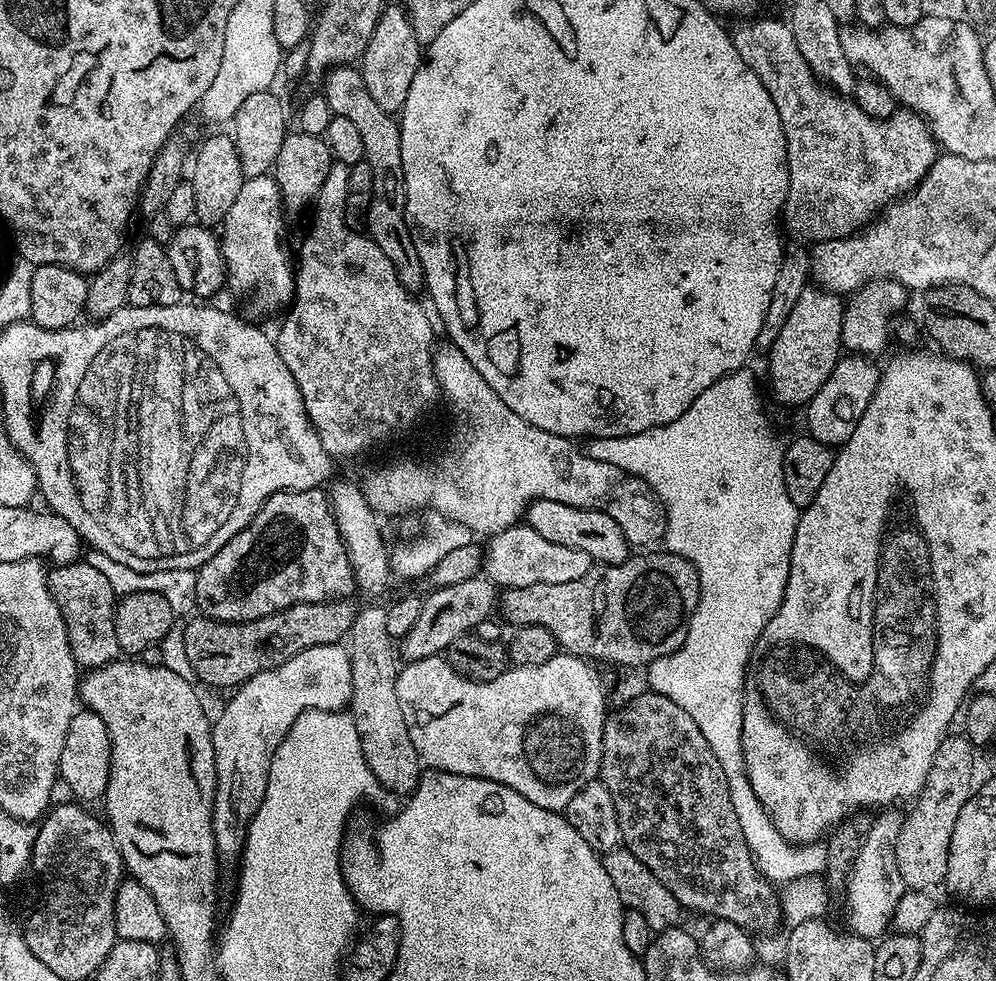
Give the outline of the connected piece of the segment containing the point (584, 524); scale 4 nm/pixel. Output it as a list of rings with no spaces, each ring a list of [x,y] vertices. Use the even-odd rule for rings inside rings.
[[[535,500],[526,513],[526,523],[546,542],[558,542],[558,546],[574,546],[583,550],[597,564],[620,564],[630,555],[630,545],[622,526],[599,508],[579,508],[566,506],[566,502]]]

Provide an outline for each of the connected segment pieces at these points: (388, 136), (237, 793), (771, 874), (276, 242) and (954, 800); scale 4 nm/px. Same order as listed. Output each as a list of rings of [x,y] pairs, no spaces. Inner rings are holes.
[[[341,66],[328,69],[322,81],[322,95],[329,102],[333,116],[347,118],[362,134],[364,161],[370,164],[373,174],[372,195],[366,209],[368,228],[366,234],[390,258],[394,265],[394,274],[398,274],[398,282],[406,286],[406,290],[416,294],[424,288],[424,271],[418,258],[418,250],[414,250],[414,238],[408,229],[404,213],[404,175],[402,174],[402,142],[400,126],[395,115],[387,113],[374,102],[372,95],[366,90],[361,69],[356,66]]]
[[[343,643],[310,646],[277,668],[250,677],[231,693],[228,705],[212,724],[216,793],[212,807],[212,833],[221,865],[235,865],[244,851],[248,823],[266,794],[270,762],[276,747],[286,738],[296,719],[310,710],[338,712],[349,707],[352,675],[349,649]]]
[[[736,740],[736,768],[728,768],[728,760],[718,760],[722,766],[722,774],[726,774],[726,782],[730,786],[730,802],[734,802],[734,814],[738,814],[738,826],[742,826],[742,834],[746,838],[746,846],[752,852],[756,861],[756,870],[765,880],[776,886],[784,886],[791,880],[803,876],[815,876],[825,871],[827,850],[820,842],[813,842],[803,846],[789,844],[782,838],[782,834],[774,826],[768,811],[760,805],[760,799],[748,781],[748,775],[742,774],[744,769],[744,755],[742,744]]]
[[[271,175],[250,176],[238,191],[238,196],[230,205],[230,210],[224,216],[222,227],[219,229],[220,249],[224,255],[224,270],[226,284],[230,289],[241,292],[252,299],[252,304],[260,312],[276,312],[280,307],[291,305],[296,294],[296,277],[294,264],[288,261],[288,252],[284,249],[284,205],[280,202],[280,191]]]
[[[963,734],[945,735],[943,742],[938,746],[938,754],[934,754],[934,762],[930,766],[930,774],[922,786],[919,796],[911,801],[910,809],[904,817],[904,824],[898,834],[895,861],[902,880],[912,890],[928,890],[931,884],[944,884],[944,875],[948,865],[948,847],[950,834],[954,834],[954,822],[958,822],[958,814],[962,806],[971,798],[974,791],[972,785],[972,771],[976,768],[976,753],[974,747]]]

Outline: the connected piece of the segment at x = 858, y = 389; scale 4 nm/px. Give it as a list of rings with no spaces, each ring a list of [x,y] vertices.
[[[864,354],[841,355],[830,378],[826,378],[826,382],[822,382],[822,390],[818,390],[818,394],[814,394],[812,401],[806,405],[807,435],[823,444],[839,446],[847,442],[850,434],[854,434],[854,426],[858,426],[858,418],[862,418],[880,381],[881,369],[875,368],[868,360],[871,359]]]

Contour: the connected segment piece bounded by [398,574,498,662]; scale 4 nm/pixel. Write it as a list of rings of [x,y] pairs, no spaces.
[[[480,574],[457,585],[432,588],[429,593],[429,596],[423,597],[422,614],[418,614],[413,629],[399,637],[398,656],[401,661],[418,662],[422,658],[447,653],[454,638],[469,635],[476,629],[478,622],[489,619],[498,608],[497,585]]]

